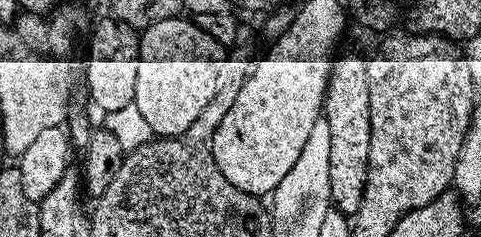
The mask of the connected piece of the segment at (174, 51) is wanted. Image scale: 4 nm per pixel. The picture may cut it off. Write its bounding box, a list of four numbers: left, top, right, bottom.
[133,17,219,136]

